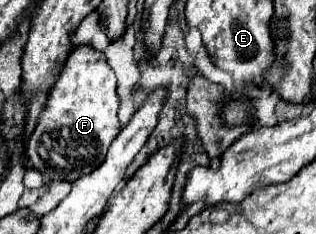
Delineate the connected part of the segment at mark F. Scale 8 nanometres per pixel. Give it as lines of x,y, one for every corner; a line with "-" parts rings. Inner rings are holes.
91,45
75,47
63,73
51,87
39,125
29,139
27,155
33,167
51,181
65,179
71,183
97,169
105,161
107,149
121,129
117,121
119,97
115,89
117,79
105,55

